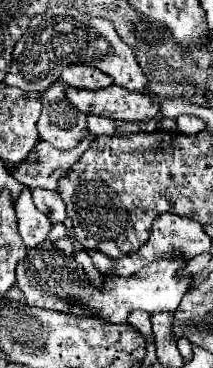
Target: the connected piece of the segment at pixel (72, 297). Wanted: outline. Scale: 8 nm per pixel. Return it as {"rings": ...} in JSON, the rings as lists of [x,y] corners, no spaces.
{"rings":[[[42,241],[38,247],[28,249],[26,257],[16,267],[16,285],[26,297],[26,303],[32,307],[44,307],[52,311],[70,313],[70,307],[82,307],[92,311],[104,323],[128,323],[128,315],[136,309],[156,313],[156,311],[176,311],[180,299],[184,297],[190,281],[176,277],[176,271],[182,269],[184,261],[158,259],[152,267],[146,267],[136,277],[122,275],[104,275],[102,287],[94,287],[72,255],[64,255],[50,241]]]}

